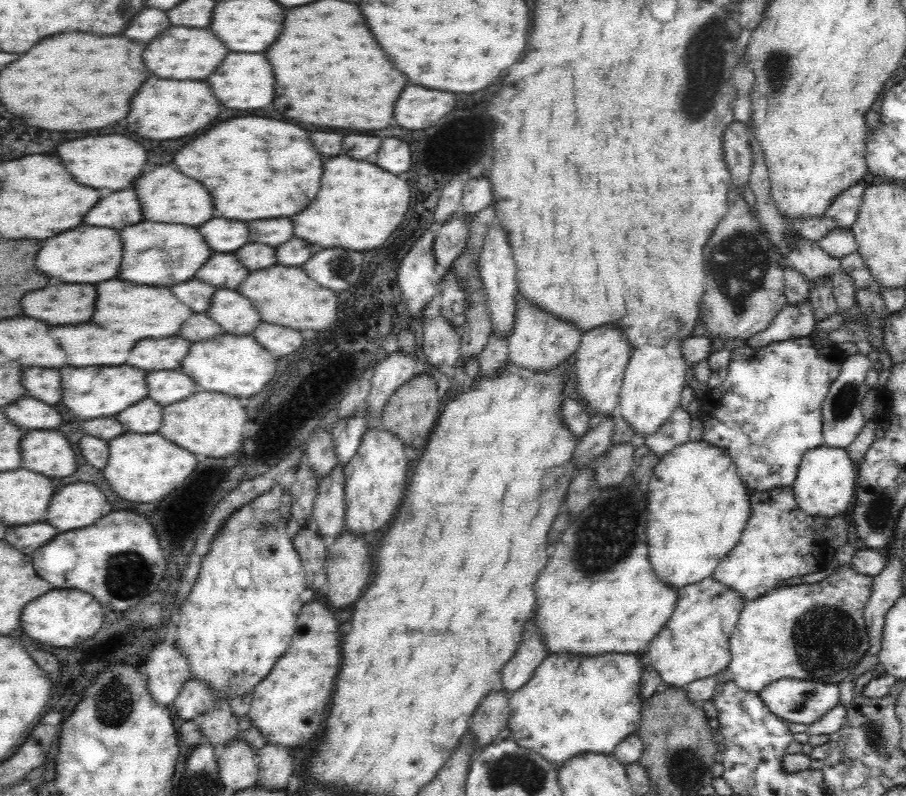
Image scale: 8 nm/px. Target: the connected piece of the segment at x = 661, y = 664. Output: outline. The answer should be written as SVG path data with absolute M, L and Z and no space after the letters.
M712 575L679 588L676 610L649 642L648 649L640 654L640 668L646 665L654 667L662 677L663 685L676 687L685 687L727 668L731 659L729 639L744 603L738 591L714 579Z

